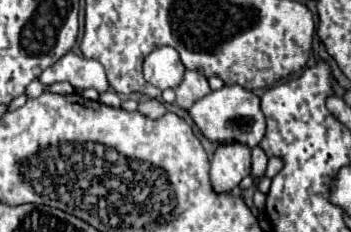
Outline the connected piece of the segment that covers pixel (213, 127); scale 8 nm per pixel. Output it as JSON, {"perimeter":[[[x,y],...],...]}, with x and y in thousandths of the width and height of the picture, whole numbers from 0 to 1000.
{"perimeter":[[[635,371],[630,388],[607,388],[601,405],[556,440],[550,466],[538,466],[538,500],[550,509],[573,578],[607,621],[692,612],[709,638],[726,638],[755,578],[755,500],[738,466],[738,422],[687,371]]]}

